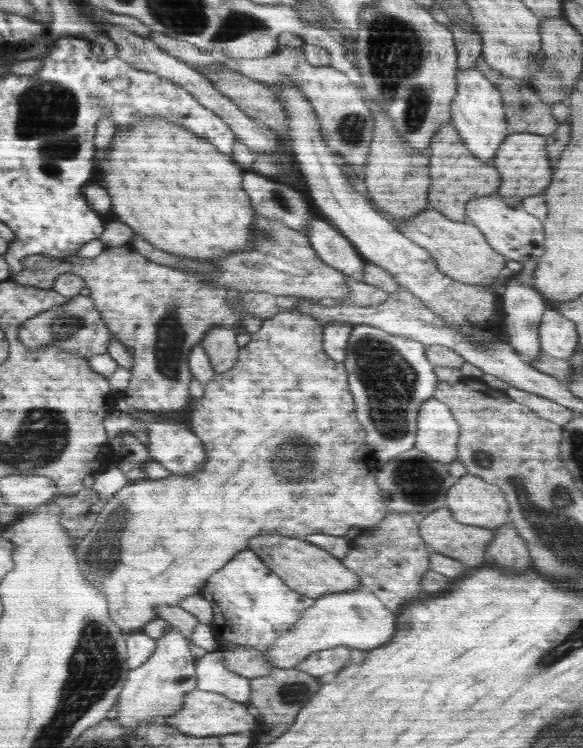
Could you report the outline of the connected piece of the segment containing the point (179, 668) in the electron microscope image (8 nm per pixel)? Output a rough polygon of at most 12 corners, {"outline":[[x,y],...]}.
{"outline":[[170,627],[128,671],[112,713],[135,731],[196,689],[189,638]]}

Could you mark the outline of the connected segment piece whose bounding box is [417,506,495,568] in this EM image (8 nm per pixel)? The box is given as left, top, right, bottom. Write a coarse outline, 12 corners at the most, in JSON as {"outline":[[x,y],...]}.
{"outline":[[446,506],[417,523],[438,554],[468,568],[485,564],[495,533],[460,524]]}

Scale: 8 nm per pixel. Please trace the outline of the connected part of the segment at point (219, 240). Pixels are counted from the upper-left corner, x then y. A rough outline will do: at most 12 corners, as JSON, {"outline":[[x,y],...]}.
{"outline":[[162,117],[114,134],[112,210],[154,248],[253,247],[231,155]]}

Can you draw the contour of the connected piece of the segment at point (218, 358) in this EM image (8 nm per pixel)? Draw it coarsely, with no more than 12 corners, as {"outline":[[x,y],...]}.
{"outline":[[214,327],[200,342],[216,373],[235,365],[237,333]]}

